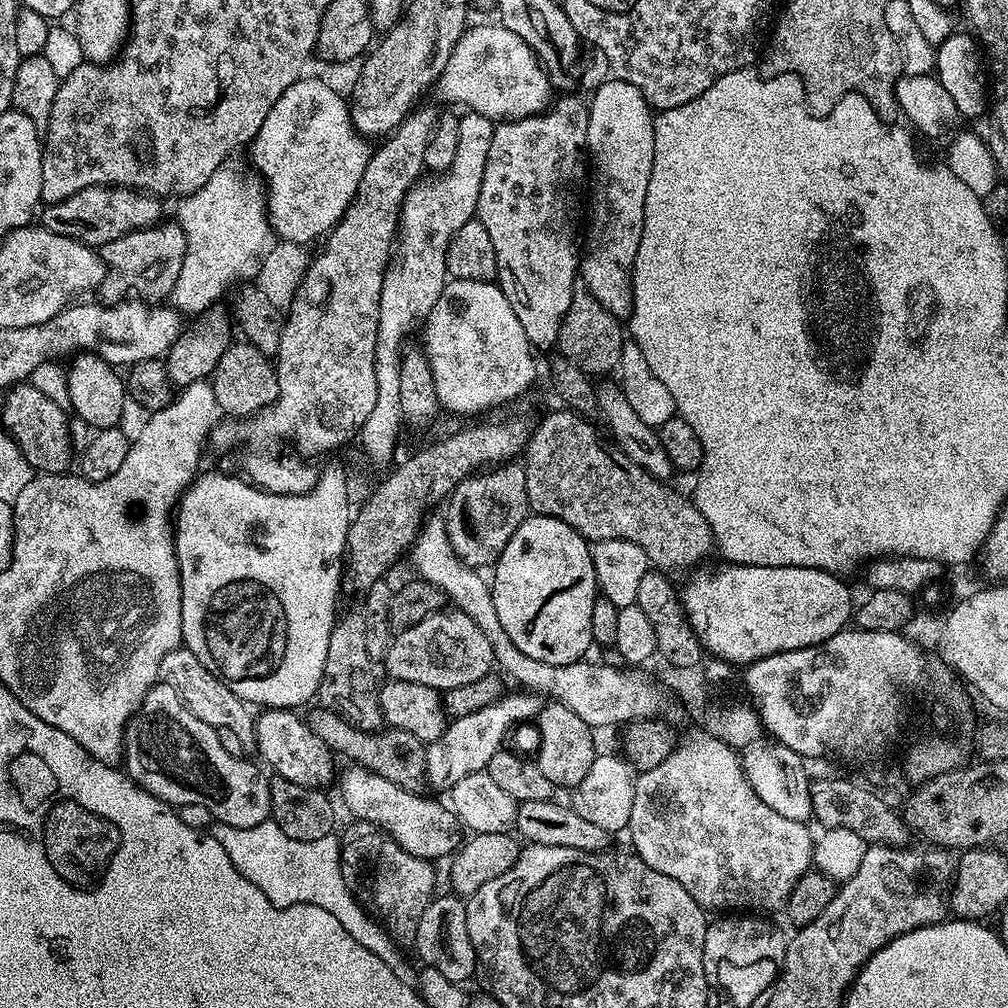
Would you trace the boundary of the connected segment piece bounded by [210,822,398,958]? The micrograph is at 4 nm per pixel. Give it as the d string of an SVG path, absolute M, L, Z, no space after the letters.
M216 822L213 823L210 831L214 838L218 838L218 842L222 842L222 850L230 854L230 862L234 862L238 874L242 874L242 878L252 880L254 886L258 886L262 894L266 894L266 898L274 907L289 908L295 904L322 906L322 910L334 914L334 918L338 918L338 922L346 926L350 938L354 938L374 954L385 958L392 958L395 954L398 948L397 941L393 940L387 931L352 897L352 891L346 886L340 869L340 840L335 835L318 838L314 842L296 840L290 844L292 848L296 848L296 854L292 850L290 854L286 854L286 850L280 850L278 844L272 850L272 844L270 844L272 840L262 838L262 830L258 830L254 834L254 848L252 848L254 864L246 866L242 862L244 860L242 852L240 850L236 852L242 835L241 828Z

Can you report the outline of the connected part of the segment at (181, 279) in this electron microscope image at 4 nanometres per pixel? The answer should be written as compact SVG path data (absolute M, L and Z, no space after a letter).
M227 170L215 172L204 186L183 197L179 204L175 219L186 234L188 249L168 302L180 314L202 314L219 301L220 294L234 280L250 278L258 272L263 260L273 255L278 237L261 209L259 212L252 208L248 212L248 248L244 248L244 200L236 189L235 174Z

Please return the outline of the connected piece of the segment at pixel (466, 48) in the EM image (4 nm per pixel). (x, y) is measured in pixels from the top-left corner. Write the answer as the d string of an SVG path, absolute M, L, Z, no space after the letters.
M499 22L480 24L477 28L472 26L462 34L450 54L450 62L446 62L446 70L442 70L439 88L450 103L465 104L465 109L488 116L494 122L535 116L549 107L554 96L552 81L548 79L544 65L540 63L536 53L530 50L530 46L526 46L526 42L522 42L522 38L518 38L518 34L514 34L514 30L506 30Z

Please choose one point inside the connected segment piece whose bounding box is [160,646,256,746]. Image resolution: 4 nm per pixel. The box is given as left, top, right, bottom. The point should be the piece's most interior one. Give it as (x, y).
(207, 697)

